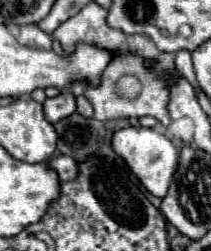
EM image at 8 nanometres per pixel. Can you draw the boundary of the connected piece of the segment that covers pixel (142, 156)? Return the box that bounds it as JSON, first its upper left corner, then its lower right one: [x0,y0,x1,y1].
[111,126,177,198]

